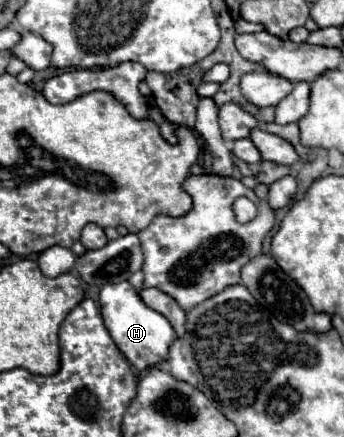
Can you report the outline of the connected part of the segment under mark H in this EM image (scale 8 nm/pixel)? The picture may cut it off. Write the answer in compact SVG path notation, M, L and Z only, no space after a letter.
M129 282L105 284L99 292L99 304L101 304L101 318L105 328L109 330L117 348L127 356L127 360L137 370L153 368L163 358L167 358L169 346L175 340L175 330L163 314L155 312L141 300L139 292Z

